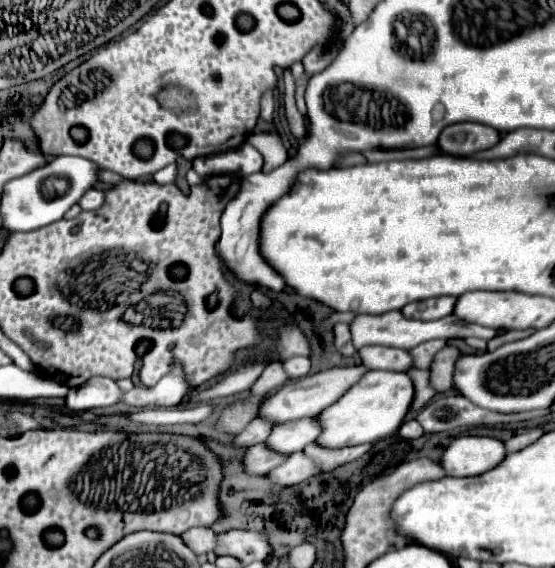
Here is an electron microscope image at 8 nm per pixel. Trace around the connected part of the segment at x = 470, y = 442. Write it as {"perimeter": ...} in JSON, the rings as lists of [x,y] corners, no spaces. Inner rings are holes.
{"perimeter":[[[458,436],[446,446],[440,466],[446,476],[478,476],[488,472],[506,456],[502,440],[488,436]]]}

